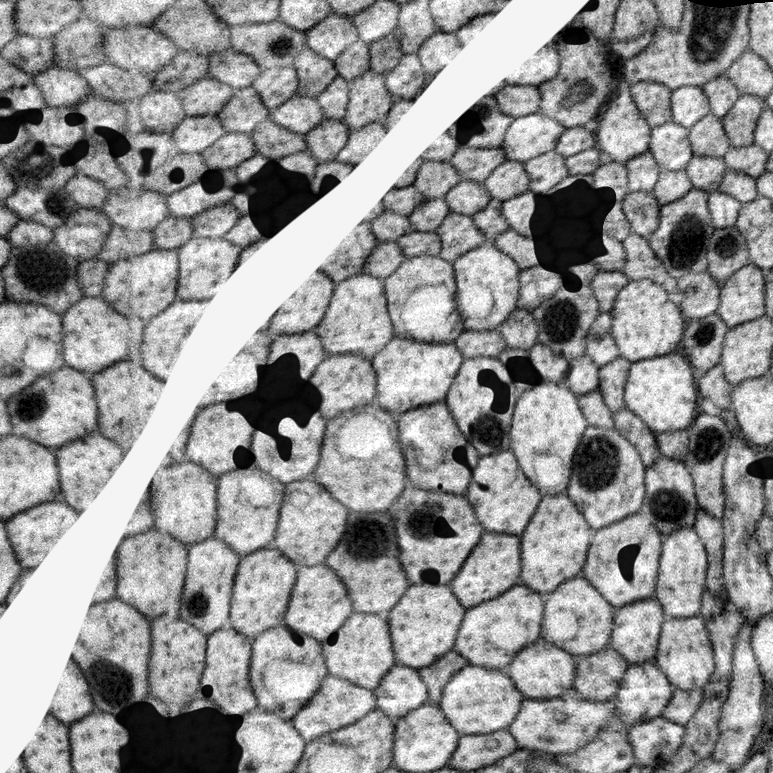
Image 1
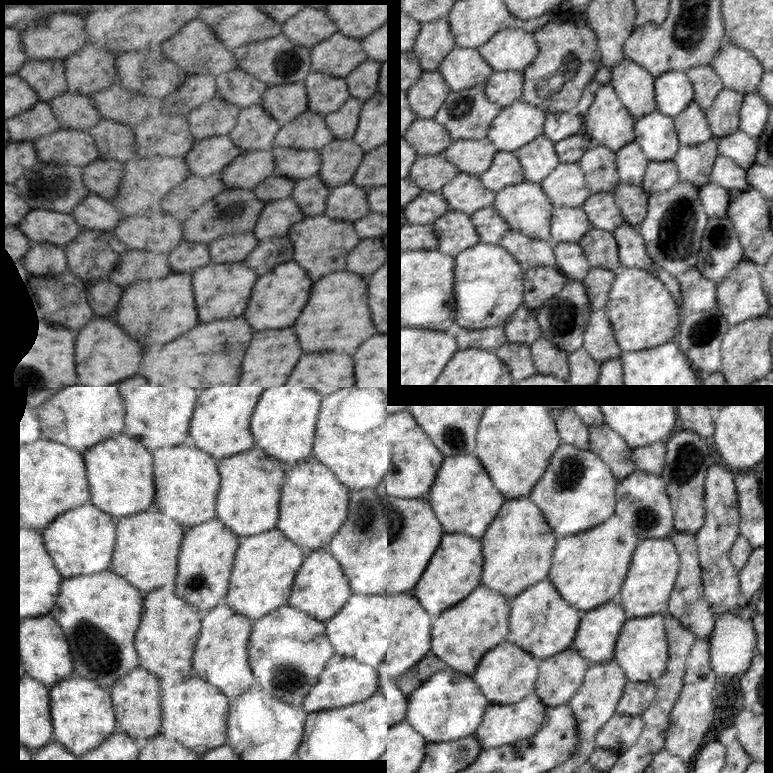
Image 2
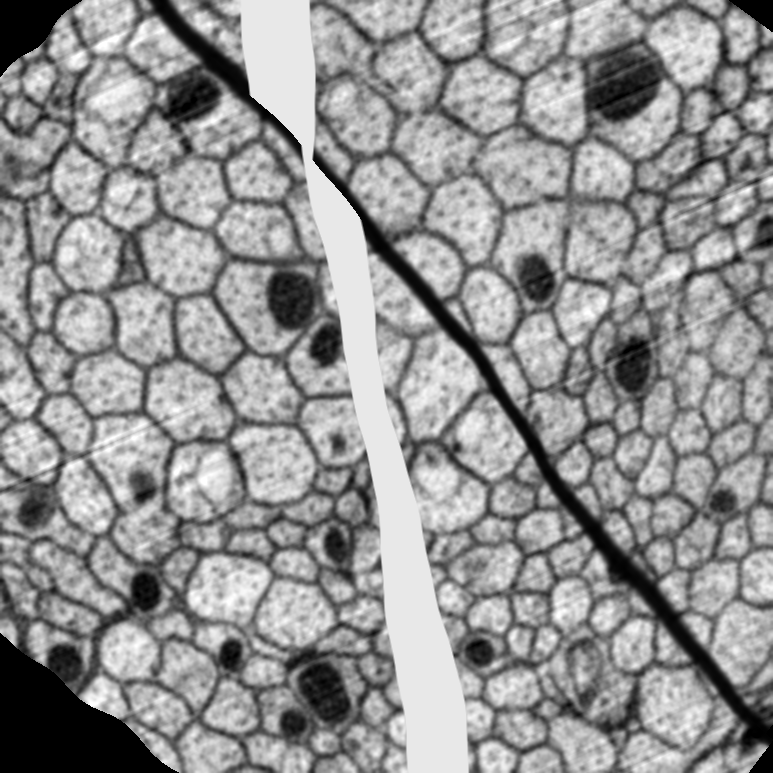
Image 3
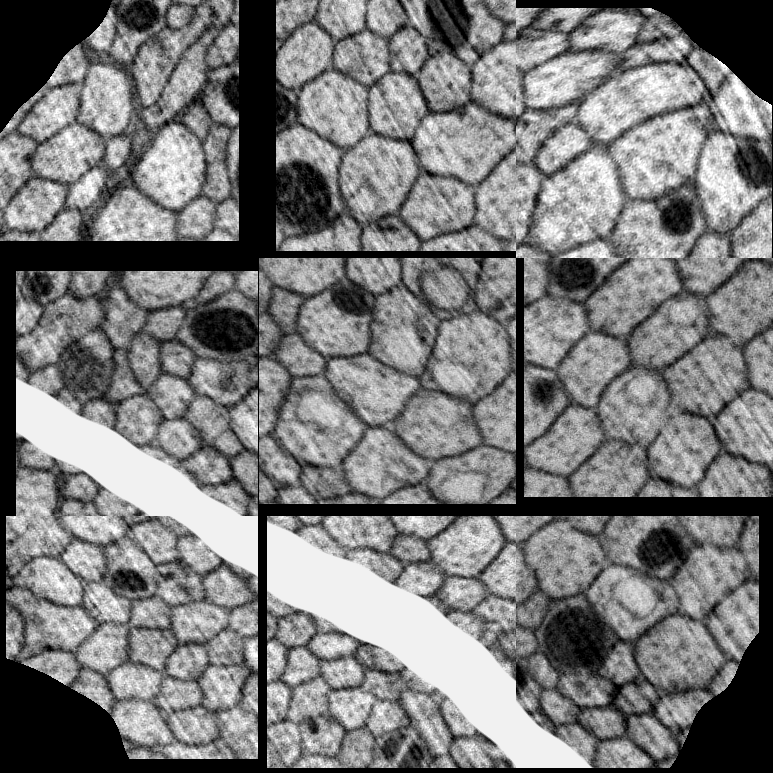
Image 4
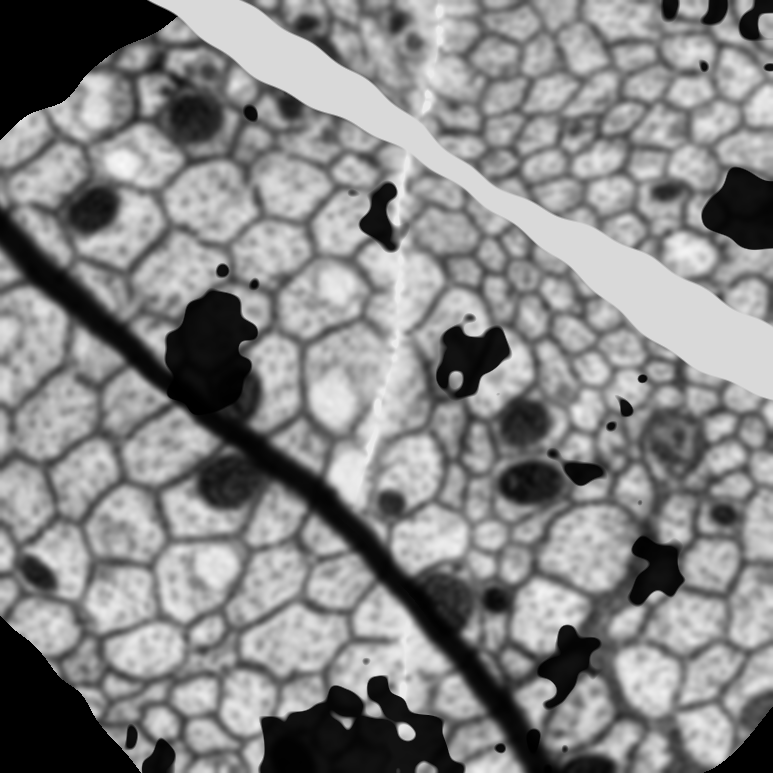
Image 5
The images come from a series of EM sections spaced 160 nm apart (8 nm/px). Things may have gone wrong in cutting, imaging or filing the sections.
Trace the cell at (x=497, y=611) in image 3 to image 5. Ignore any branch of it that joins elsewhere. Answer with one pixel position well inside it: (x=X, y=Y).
(x=630, y=391)

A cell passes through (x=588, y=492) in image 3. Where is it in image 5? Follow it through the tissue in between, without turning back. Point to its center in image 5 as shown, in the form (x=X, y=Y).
(x=561, y=196)

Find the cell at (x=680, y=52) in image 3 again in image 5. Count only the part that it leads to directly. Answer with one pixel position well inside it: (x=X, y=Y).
(x=87, y=105)

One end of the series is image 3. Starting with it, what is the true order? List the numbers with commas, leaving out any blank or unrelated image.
3, 2, 1, 4, 5

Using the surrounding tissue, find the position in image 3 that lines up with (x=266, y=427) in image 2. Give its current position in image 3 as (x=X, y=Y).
(x=432, y=253)

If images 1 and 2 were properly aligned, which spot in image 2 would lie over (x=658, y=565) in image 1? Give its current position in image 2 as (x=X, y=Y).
(x=631, y=570)

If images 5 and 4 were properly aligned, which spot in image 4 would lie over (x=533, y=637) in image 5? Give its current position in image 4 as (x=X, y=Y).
(x=181, y=141)

